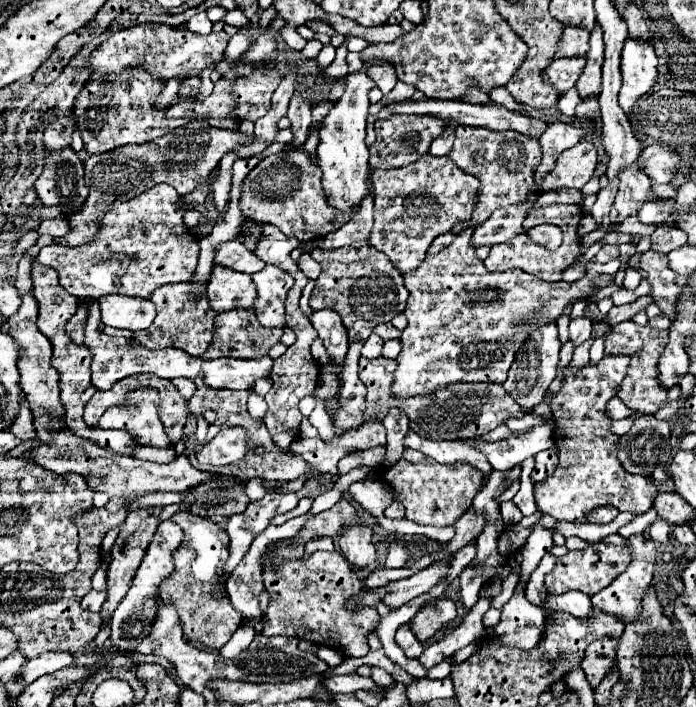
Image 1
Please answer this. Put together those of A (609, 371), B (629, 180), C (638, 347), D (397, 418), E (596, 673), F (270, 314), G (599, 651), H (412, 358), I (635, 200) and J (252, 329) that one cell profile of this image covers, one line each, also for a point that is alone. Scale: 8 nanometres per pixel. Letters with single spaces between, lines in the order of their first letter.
A
B I
C
D
E G
F
H
J

